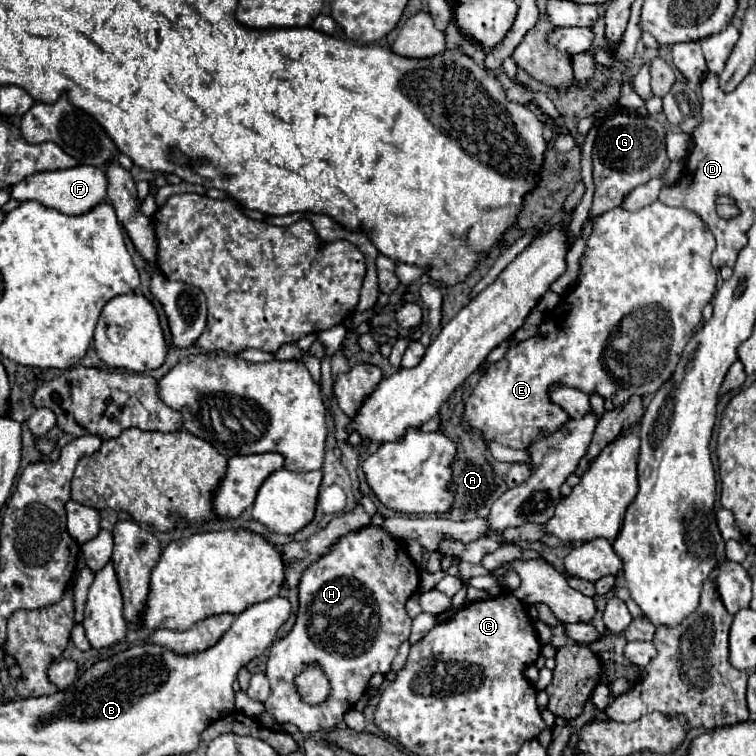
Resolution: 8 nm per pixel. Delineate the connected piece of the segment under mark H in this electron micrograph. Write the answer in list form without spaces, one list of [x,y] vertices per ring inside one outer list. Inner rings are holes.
[[[368,525],[368,527],[360,529],[360,531],[352,531],[352,533],[344,535],[344,537],[330,549],[330,553],[326,553],[324,557],[320,557],[316,563],[312,563],[312,565],[304,571],[304,575],[302,575],[302,579],[300,579],[300,585],[298,585],[298,587],[300,587],[300,611],[298,611],[296,623],[294,623],[292,631],[290,631],[284,639],[280,639],[278,643],[272,643],[272,647],[270,647],[268,669],[266,669],[266,677],[268,677],[268,681],[270,681],[270,697],[268,697],[266,703],[264,703],[266,711],[268,711],[270,715],[274,715],[274,719],[276,719],[278,723],[292,723],[292,725],[296,725],[302,733],[316,733],[316,731],[324,731],[324,729],[332,729],[332,727],[340,725],[342,719],[344,719],[344,713],[350,711],[350,709],[354,709],[356,701],[364,695],[370,677],[372,677],[374,673],[386,675],[386,673],[390,671],[390,663],[392,663],[392,659],[394,659],[394,655],[396,655],[396,651],[398,651],[398,647],[400,647],[400,643],[406,641],[406,639],[410,637],[412,619],[406,615],[404,603],[406,603],[406,599],[418,589],[418,585],[420,585],[420,573],[418,573],[418,567],[410,561],[406,549],[404,549],[404,543],[398,541],[398,539],[394,539],[392,535],[388,535],[388,533],[384,531],[384,527]],[[312,663],[316,663],[316,665],[322,669],[322,673],[326,675],[326,679],[328,679],[328,683],[330,683],[330,695],[326,697],[324,703],[318,703],[318,705],[308,705],[308,703],[304,703],[302,697],[298,695],[298,689],[296,689],[296,683],[294,683],[294,677],[296,677],[298,673],[302,673],[302,671],[304,671],[308,665],[312,665]]]

